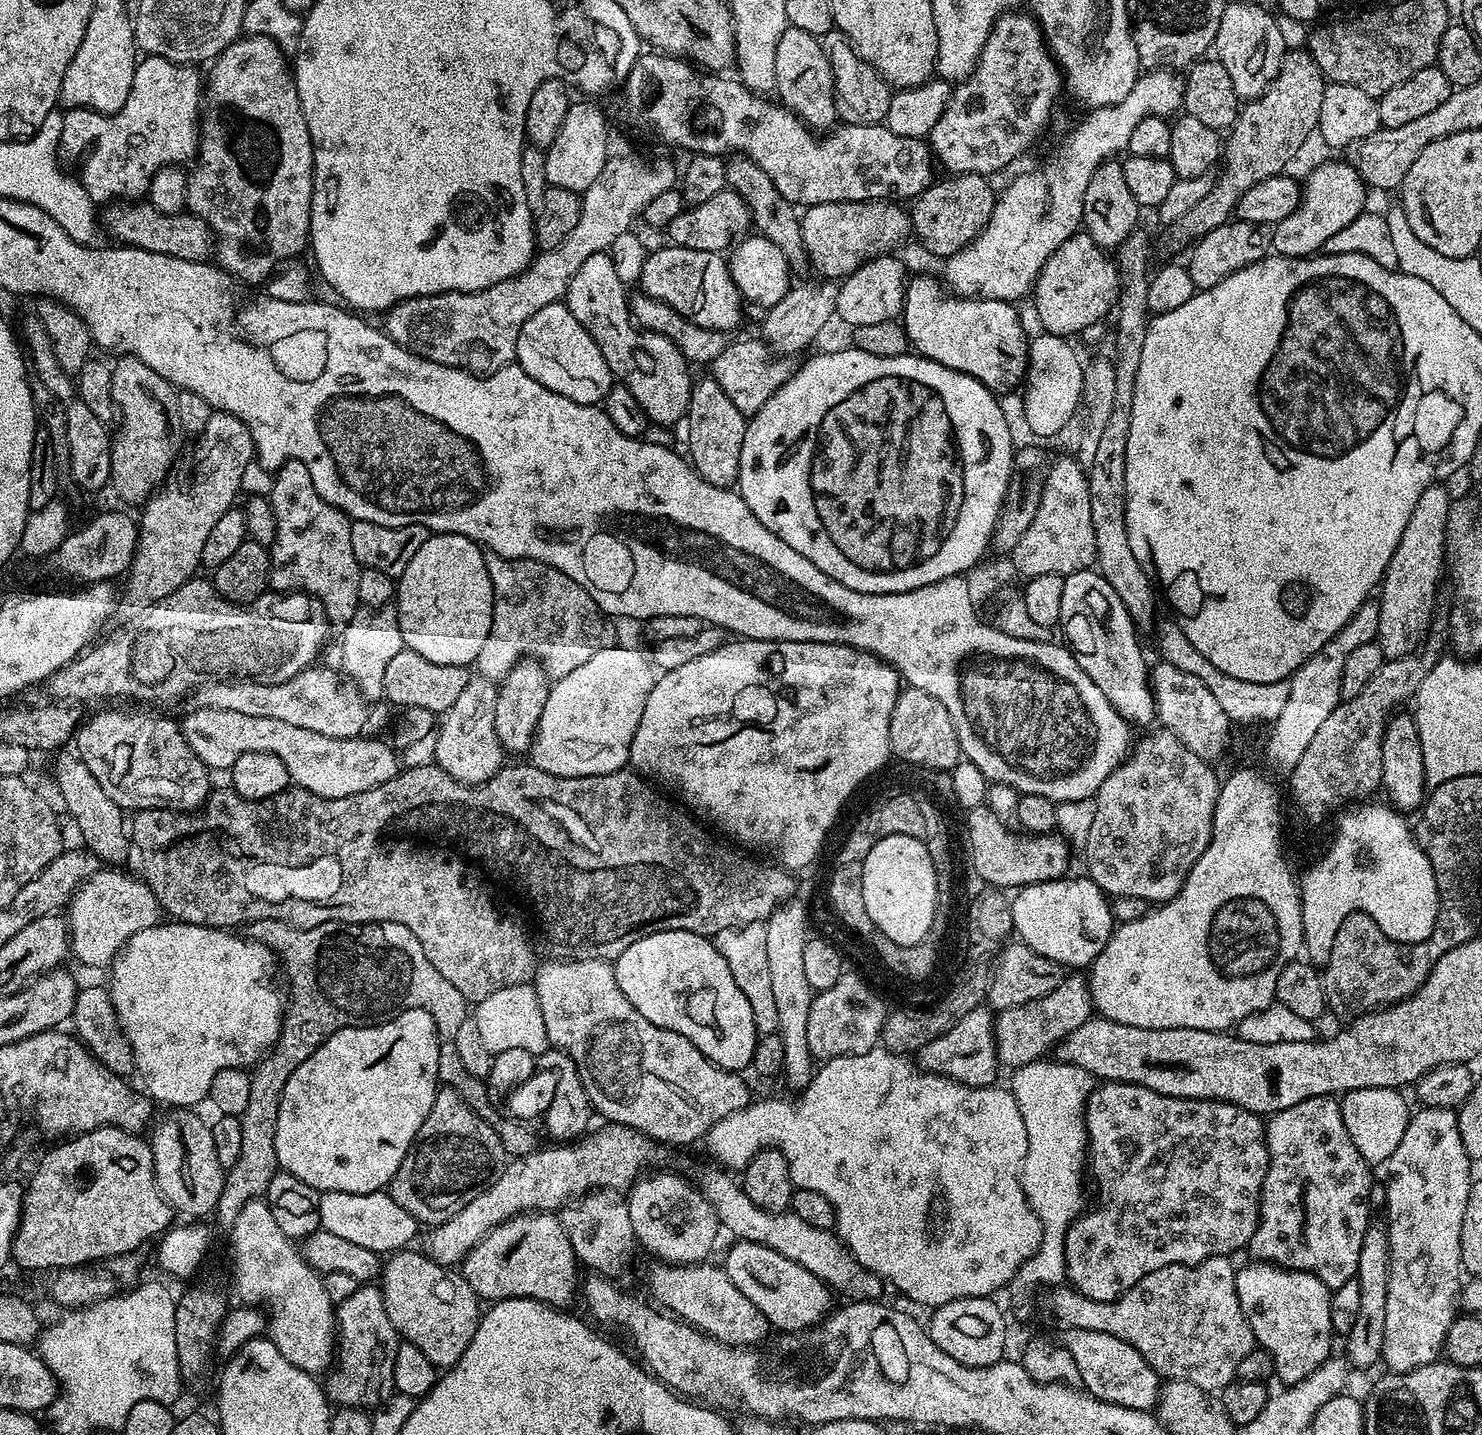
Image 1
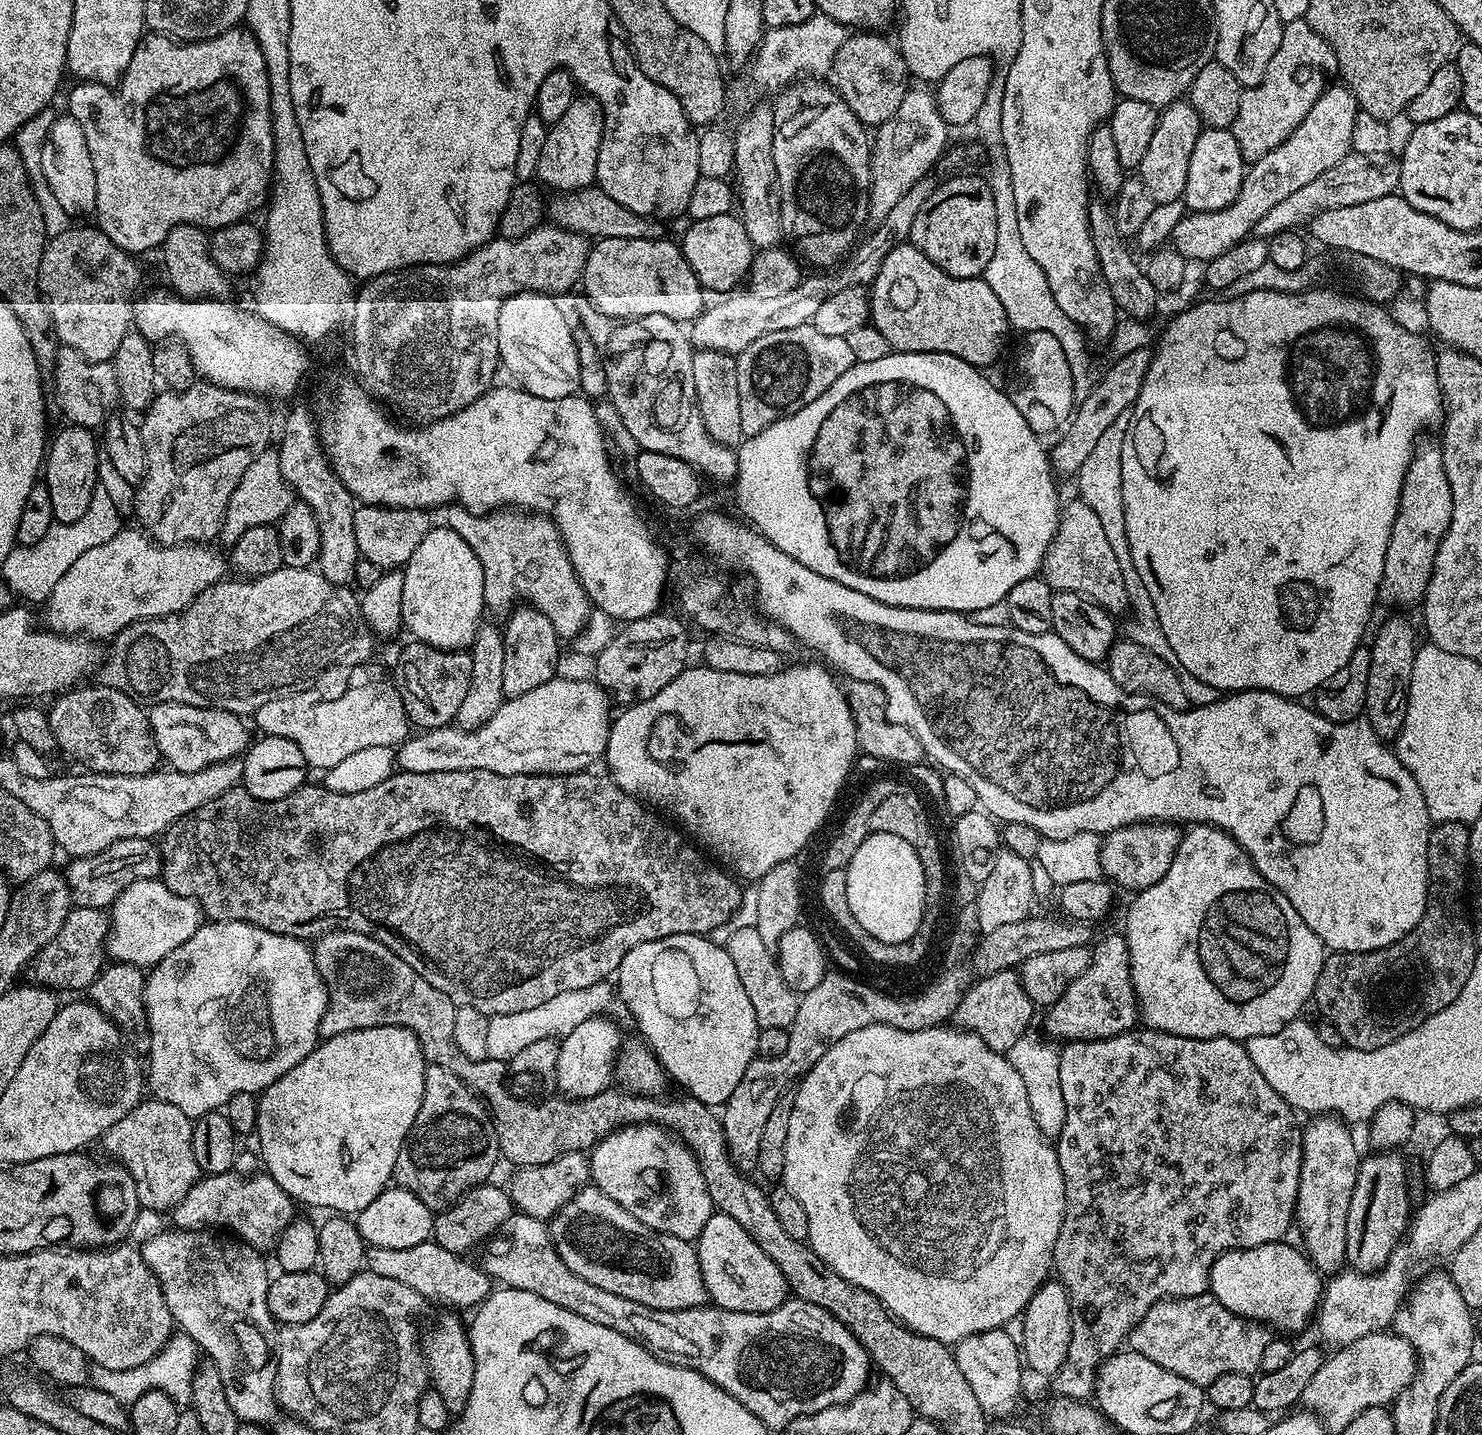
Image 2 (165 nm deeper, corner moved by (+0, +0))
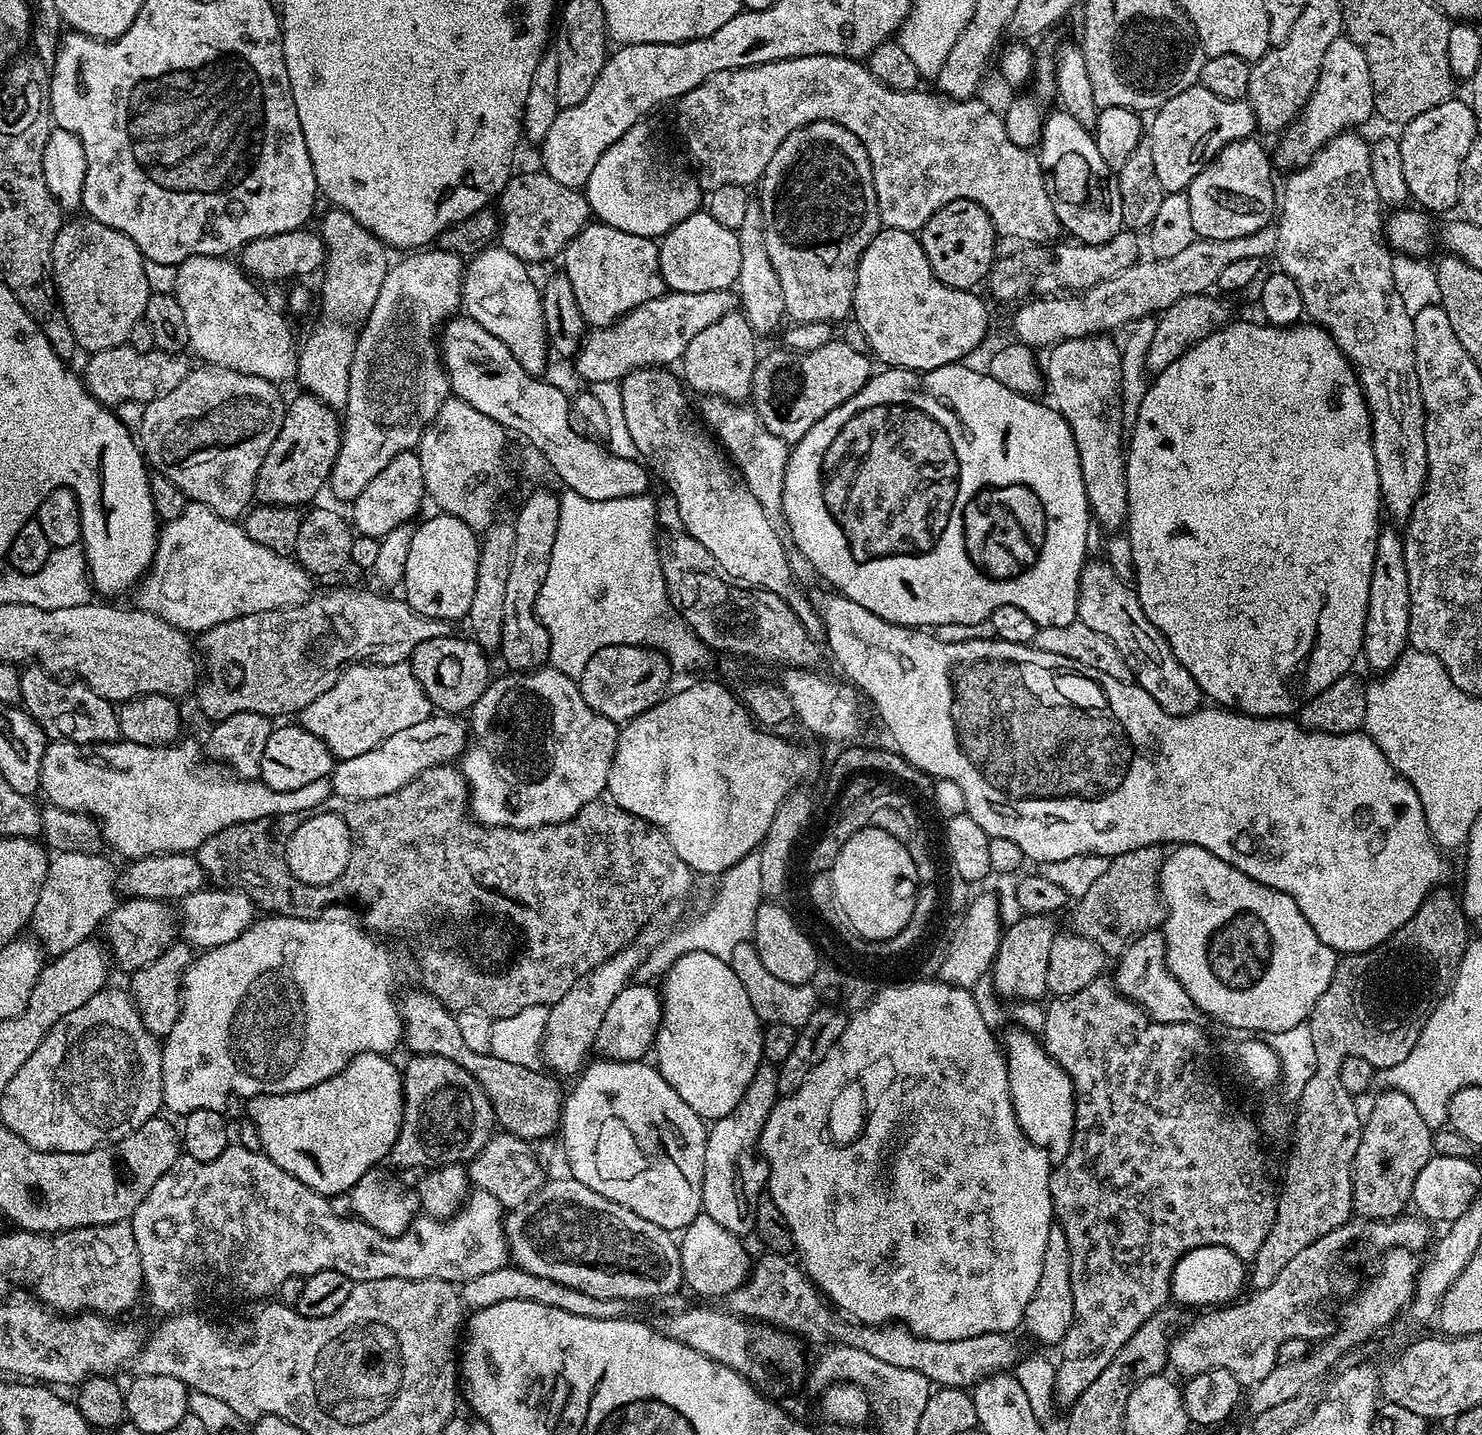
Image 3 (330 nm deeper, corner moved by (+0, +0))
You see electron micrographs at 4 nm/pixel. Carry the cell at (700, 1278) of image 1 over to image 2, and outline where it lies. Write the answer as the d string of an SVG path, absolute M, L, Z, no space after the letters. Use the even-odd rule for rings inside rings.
M585 1186L564 1202L550 1220L550 1231L558 1258L562 1258L562 1262L566 1262L566 1266L570 1266L578 1278L586 1278L586 1282L591 1282L601 1290L610 1290L610 1294L642 1302L642 1306L650 1306L654 1310L690 1310L709 1303L695 1247L689 1241L674 1238L638 1222L630 1210L618 1206L614 1198L602 1194L598 1187Z

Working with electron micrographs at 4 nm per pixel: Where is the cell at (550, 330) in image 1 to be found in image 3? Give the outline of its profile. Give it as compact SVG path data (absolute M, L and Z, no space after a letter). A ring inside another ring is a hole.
M502 247L483 248L467 261L462 277L462 308L471 320L478 322L478 326L482 326L482 330L490 330L490 334L494 334L494 338L506 342L506 346L510 346L510 354L514 354L514 358L518 358L518 362L525 371L532 376L540 376L543 368L548 364L550 345L548 334L544 329L540 288L537 281L536 284L532 281L528 270L530 268L527 263Z

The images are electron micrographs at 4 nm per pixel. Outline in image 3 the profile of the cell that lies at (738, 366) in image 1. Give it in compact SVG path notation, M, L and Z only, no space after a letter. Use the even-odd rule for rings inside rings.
M832 338L828 344L809 352L781 351L768 352L765 356L763 353L757 359L750 404L766 430L778 434L789 446L797 444L806 430L818 418L826 418L834 406L842 406L846 398L854 398L874 375L873 361L846 346L842 338Z

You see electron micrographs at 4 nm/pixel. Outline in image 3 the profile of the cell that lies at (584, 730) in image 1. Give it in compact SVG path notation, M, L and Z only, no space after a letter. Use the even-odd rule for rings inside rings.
M452 714L427 716L407 730L390 734L390 738L374 746L374 750L366 750L366 754L358 754L358 758L339 761L330 777L333 793L337 797L340 795L344 802L382 798L386 794L394 794L394 790L402 790L402 786L422 774L422 770L451 765L457 758L463 757L470 743L469 725L460 720L463 719Z

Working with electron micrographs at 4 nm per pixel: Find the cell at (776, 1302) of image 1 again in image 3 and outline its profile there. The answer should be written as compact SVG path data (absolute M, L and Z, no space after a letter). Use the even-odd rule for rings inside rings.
M703 1210L679 1233L678 1243L680 1245L680 1258L682 1260L682 1274L684 1284L692 1287L700 1296L720 1296L727 1298L731 1292L738 1290L750 1271L750 1259L748 1252L744 1249L745 1241L739 1236L730 1234L730 1230L722 1230L714 1218L710 1218Z

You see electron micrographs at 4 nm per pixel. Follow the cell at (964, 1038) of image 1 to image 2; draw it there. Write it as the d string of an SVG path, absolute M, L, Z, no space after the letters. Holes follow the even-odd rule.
M1019 971L995 972L979 977L969 987L962 1002L958 1002L958 1008L954 1010L951 1023L966 1032L978 1034L978 1038L982 1038L982 1042L986 1042L990 1050L1006 1054L1010 1046L1014 1046L1014 1042L1018 1042L1018 1038L1029 1031L1028 1023L1032 1020L1032 1011L1034 1005L1022 986Z

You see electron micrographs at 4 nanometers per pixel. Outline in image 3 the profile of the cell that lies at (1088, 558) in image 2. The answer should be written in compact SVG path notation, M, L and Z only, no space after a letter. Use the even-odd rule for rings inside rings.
M1103 559L1085 563L1080 571L1078 586L1078 619L1090 630L1098 630L1098 634L1106 634L1114 646L1124 655L1128 669L1132 672L1132 680L1139 684L1166 714L1185 716L1196 711L1202 704L1202 693L1198 682L1190 678L1190 670L1174 658L1174 650L1170 650L1170 642L1146 618L1142 610L1142 602L1136 596L1135 587L1121 580L1110 564Z

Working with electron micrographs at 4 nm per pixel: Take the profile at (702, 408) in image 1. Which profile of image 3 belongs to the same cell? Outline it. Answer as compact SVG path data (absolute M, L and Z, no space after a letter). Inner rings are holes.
M740 310L718 318L714 326L706 326L706 330L702 330L702 334L695 336L690 346L686 346L682 357L685 376L683 379L687 387L693 393L700 392L699 394L704 396L721 396L737 402L747 401L752 394L754 370L758 359L756 340L758 334Z

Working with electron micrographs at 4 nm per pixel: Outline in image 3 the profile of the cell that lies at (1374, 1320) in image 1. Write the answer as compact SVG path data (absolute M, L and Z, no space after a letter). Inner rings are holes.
M1388 1088L1377 1098L1363 1117L1358 1142L1358 1154L1354 1154L1352 1177L1354 1198L1352 1211L1365 1220L1390 1220L1403 1216L1412 1204L1412 1191L1422 1166L1434 1155L1432 1138L1434 1130L1422 1122L1418 1106L1396 1088Z

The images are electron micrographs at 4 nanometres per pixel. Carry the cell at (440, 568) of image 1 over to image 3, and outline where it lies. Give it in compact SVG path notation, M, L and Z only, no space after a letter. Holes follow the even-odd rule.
M435 514L423 525L422 523L417 527L414 534L414 542L410 542L410 554L406 557L406 574L402 581L403 599L408 603L418 614L422 614L426 618L438 618L439 620L446 620L449 622L463 621L467 617L470 610L470 602L474 602L474 581L478 579L478 554L480 553L480 540L477 533L470 526L466 526L466 522L462 522L453 516L445 516L443 514Z

